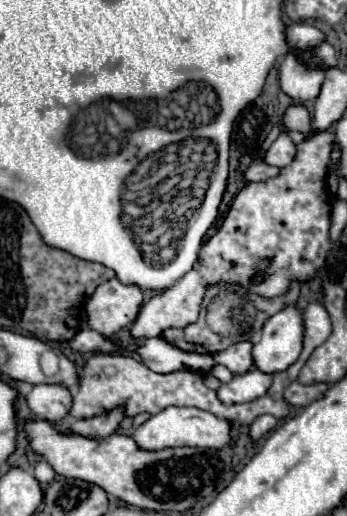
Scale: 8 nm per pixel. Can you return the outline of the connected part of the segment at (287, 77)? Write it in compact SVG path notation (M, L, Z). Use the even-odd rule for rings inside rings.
M292 52L286 54L280 66L280 86L296 102L314 100L320 94L324 76L326 70L320 70L320 66L304 66Z

